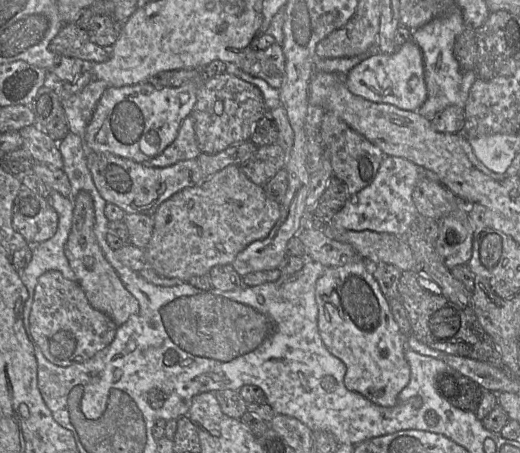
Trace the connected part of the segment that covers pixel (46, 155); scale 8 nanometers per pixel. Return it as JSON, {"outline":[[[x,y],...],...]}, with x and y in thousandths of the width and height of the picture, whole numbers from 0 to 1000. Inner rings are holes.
{"outline":[[[69,276],[46,280],[35,291],[44,307],[42,325],[58,336],[67,358],[96,371],[121,371],[121,349],[110,311],[98,307]]]}

